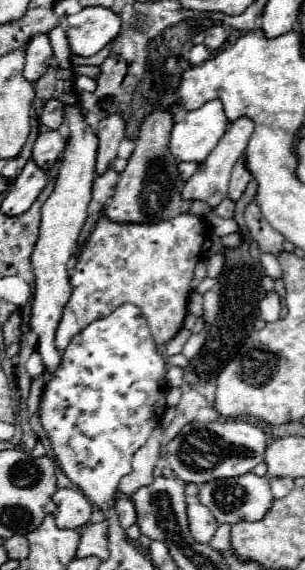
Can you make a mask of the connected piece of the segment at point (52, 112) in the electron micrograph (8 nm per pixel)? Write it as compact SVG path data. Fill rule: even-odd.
M50 99L40 115L40 125L46 129L58 129L64 123L64 105L58 99Z

